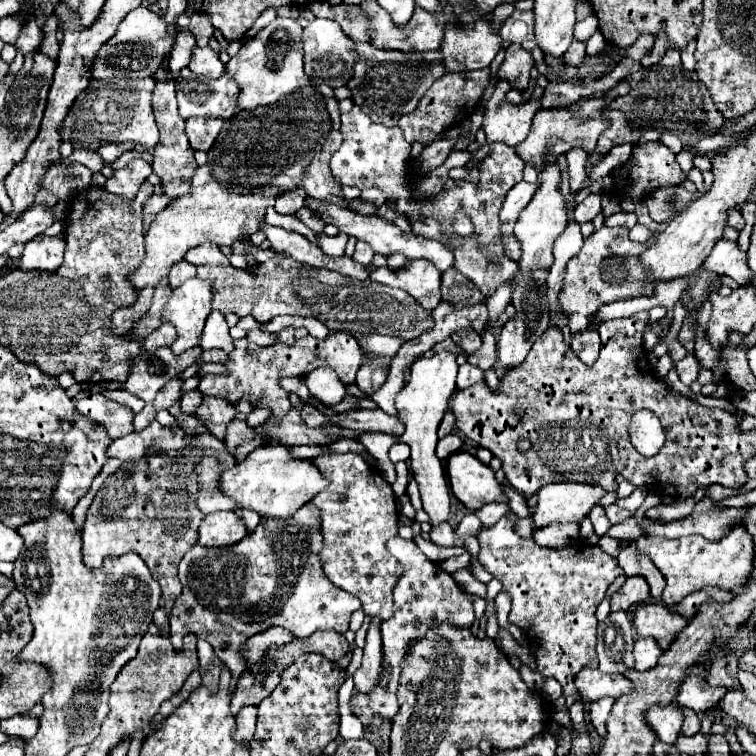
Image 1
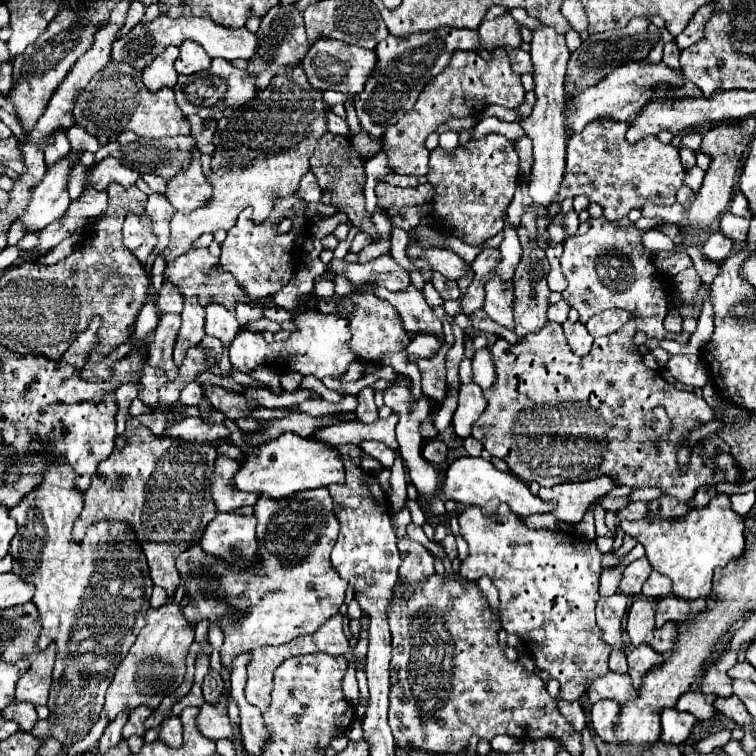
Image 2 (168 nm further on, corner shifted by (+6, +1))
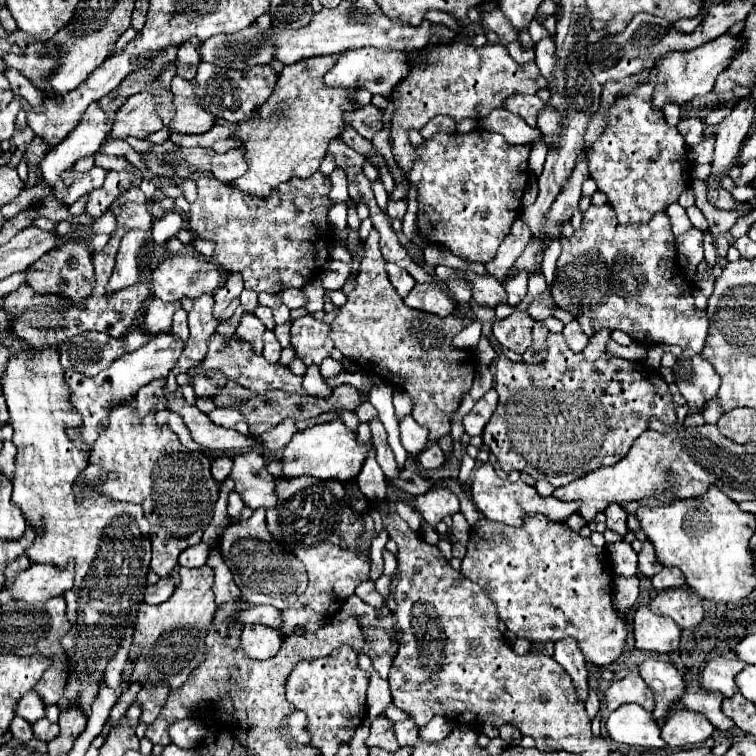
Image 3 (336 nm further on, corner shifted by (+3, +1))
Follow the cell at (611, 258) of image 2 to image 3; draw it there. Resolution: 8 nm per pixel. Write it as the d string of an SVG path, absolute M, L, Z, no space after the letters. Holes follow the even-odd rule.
M591 204L589 210L583 214L583 222L575 230L575 234L571 238L561 236L561 256L557 258L557 272L551 284L551 296L559 308L573 314L587 336L609 328L629 334L635 342L639 340L641 346L677 344L681 348L701 352L707 338L709 322L705 312L695 308L693 290L695 286L685 276L685 272L681 272L681 266L677 262L675 236L671 232L669 216L665 212L653 216L649 224L621 226L609 204Z

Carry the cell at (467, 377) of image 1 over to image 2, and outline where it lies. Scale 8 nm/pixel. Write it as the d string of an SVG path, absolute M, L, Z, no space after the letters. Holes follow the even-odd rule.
M474 382L462 384L460 386L460 404L458 404L458 410L452 420L452 426L460 438L470 436L470 428L478 420L478 416L484 412L484 408L486 408L486 402L482 396L482 388Z

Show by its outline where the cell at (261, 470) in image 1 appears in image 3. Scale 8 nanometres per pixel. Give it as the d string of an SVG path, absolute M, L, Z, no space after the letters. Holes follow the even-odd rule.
M331 420L297 432L287 448L283 450L283 478L297 478L297 476L313 476L319 480L339 480L351 482L363 468L367 458L369 446L357 440L357 432L349 430L343 420Z

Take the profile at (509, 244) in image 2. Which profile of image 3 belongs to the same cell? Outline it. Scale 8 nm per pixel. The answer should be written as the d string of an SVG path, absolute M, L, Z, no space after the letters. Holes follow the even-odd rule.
M519 272L517 276L505 282L505 290L507 290L511 306L517 306L527 296L527 278L529 278L527 272Z

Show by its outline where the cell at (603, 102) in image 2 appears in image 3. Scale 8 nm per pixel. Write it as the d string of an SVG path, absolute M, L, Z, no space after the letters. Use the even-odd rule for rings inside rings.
M725 32L723 36L715 38L713 42L707 42L701 48L695 48L693 52L671 52L665 60L661 60L661 64L653 66L653 70L651 70L653 76L649 76L649 80L643 80L647 84L657 86L653 106L663 108L665 102L677 102L681 106L681 104L693 100L695 96L703 96L703 94L711 92L715 78L725 68L729 68L729 62L733 60L733 56L741 48L741 44L743 42L739 40L739 36Z

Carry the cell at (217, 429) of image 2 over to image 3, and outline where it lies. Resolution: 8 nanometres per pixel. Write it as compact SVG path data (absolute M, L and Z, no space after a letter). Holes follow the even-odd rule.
M215 408L213 412L209 412L209 418L219 424L219 426L225 426L225 428L233 428L237 432L249 432L247 430L247 422L245 422L245 416L237 410L237 408Z

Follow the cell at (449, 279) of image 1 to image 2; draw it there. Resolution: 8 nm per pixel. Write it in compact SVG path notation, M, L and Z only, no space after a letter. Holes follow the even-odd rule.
M432 272L432 284L444 300L458 300L460 298L460 288L458 288L456 280L448 280L448 278L440 276L438 272Z

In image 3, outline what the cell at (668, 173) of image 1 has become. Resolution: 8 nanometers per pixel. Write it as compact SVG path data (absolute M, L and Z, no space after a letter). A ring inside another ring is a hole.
M641 84L639 88L631 90L627 96L617 100L617 104L609 110L609 126L601 140L589 148L589 172L591 178L597 182L597 188L607 194L609 204L617 212L621 224L647 224L657 212L663 212L669 204L677 202L679 194L687 188L685 178L685 140L677 128L665 122L663 110L653 108L653 94L655 88L651 84Z

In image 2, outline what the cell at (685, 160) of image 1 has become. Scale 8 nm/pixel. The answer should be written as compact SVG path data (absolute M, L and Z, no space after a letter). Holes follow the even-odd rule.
M690 132L690 134L682 136L682 144L680 144L680 148L700 150L700 142L702 142L702 134L700 134L700 132Z

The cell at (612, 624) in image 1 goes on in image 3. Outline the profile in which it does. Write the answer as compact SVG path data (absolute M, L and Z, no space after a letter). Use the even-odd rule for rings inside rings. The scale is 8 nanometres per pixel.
M619 540L615 544L605 544L609 560L613 564L613 570L621 574L623 578L631 578L637 574L637 554L633 552L631 544L625 540Z

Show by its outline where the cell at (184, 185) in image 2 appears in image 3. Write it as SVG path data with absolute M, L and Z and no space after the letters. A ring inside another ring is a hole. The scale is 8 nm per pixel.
M315 172L311 178L291 178L285 184L279 184L270 196L259 198L241 192L233 184L223 184L213 176L203 176L197 180L199 196L191 204L189 212L189 230L203 240L215 242L213 260L225 270L243 274L245 288L255 292L279 294L287 288L303 288L311 276L315 278L323 264L329 258L329 246L335 240L335 232L329 228L327 212L333 206L329 200L331 180L321 172Z

